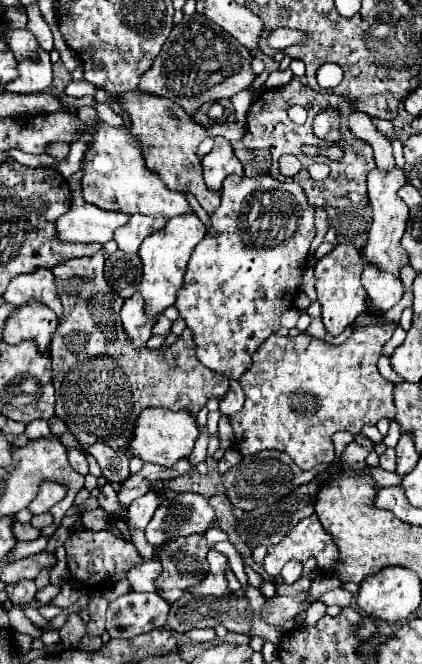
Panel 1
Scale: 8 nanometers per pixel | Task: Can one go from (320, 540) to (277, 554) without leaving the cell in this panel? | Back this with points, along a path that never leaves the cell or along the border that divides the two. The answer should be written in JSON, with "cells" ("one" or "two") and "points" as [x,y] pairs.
{"cells":"one","points":[[299,548]]}

